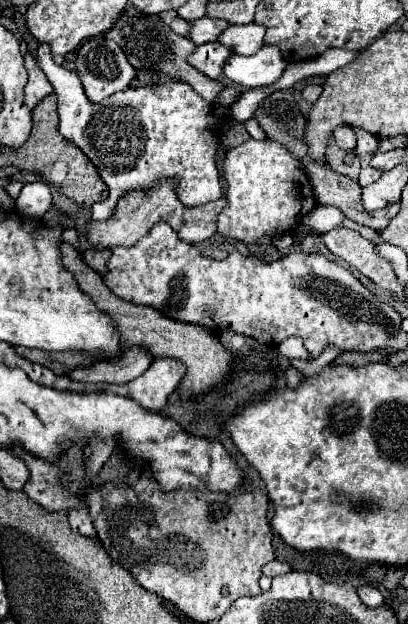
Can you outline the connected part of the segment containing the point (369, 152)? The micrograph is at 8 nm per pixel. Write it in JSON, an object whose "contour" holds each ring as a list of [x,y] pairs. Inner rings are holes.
{"contour":[[[353,126],[353,132],[355,132],[355,136],[357,136],[357,148],[355,148],[355,154],[357,156],[373,156],[375,152],[375,136],[373,134],[369,134],[367,130],[363,130],[363,128],[359,128],[359,126]]]}

